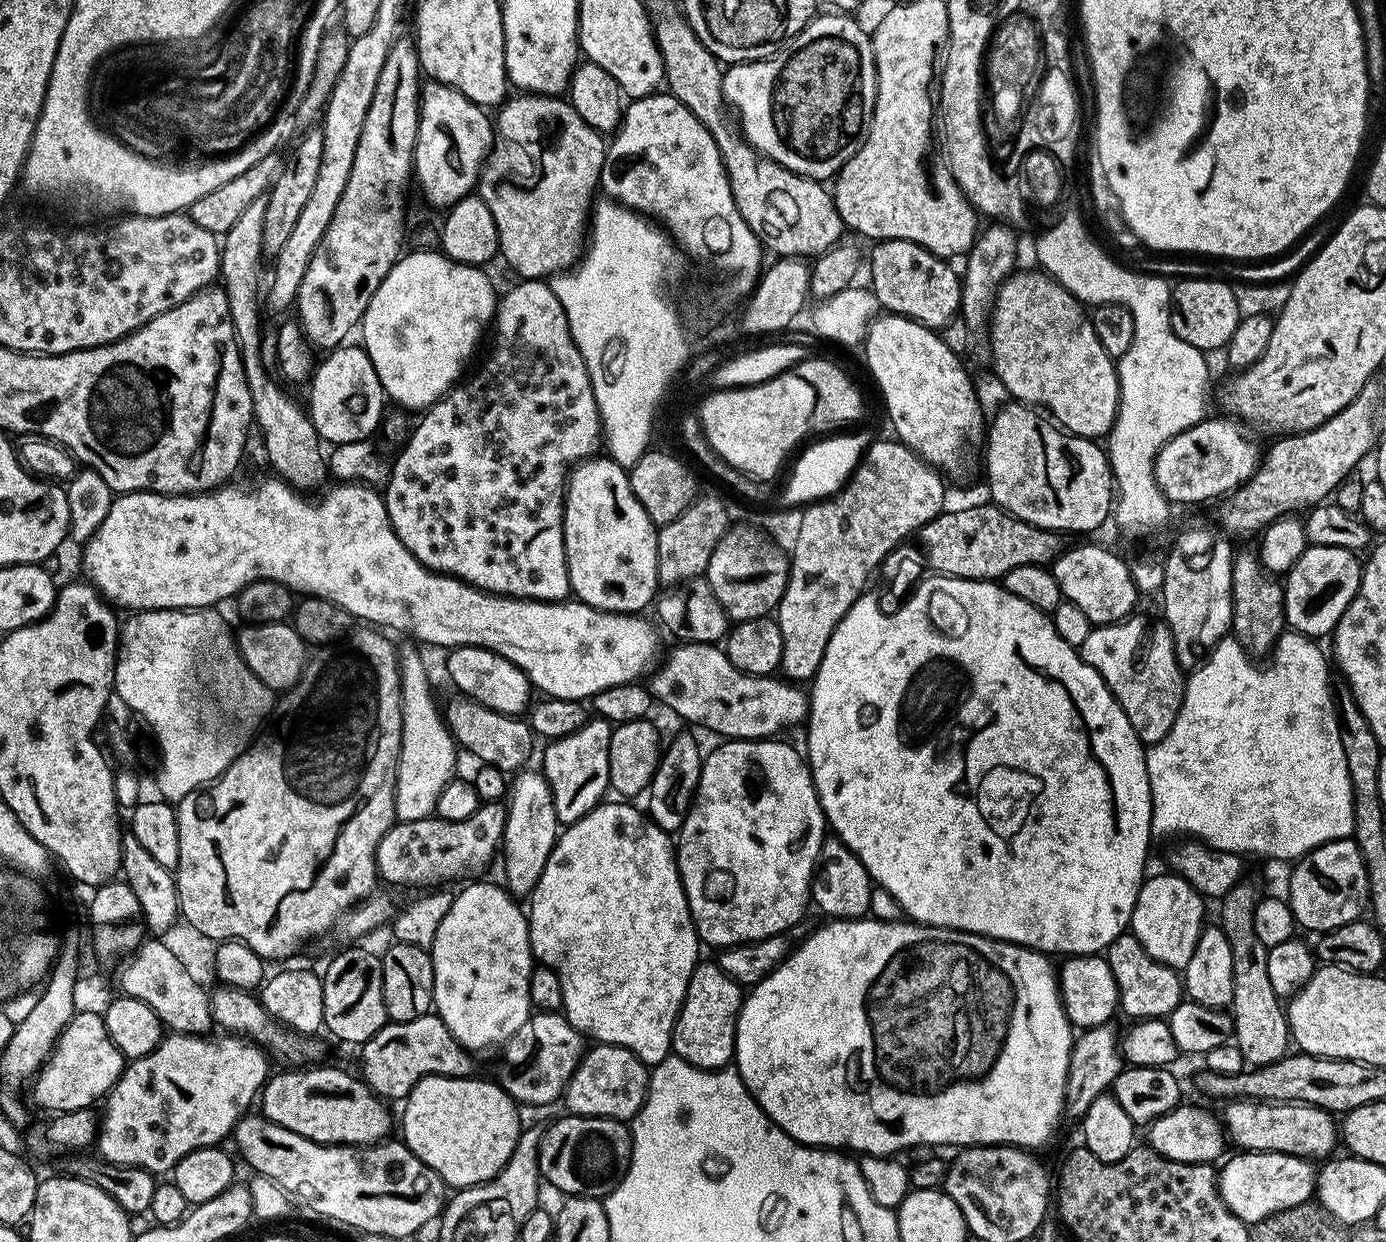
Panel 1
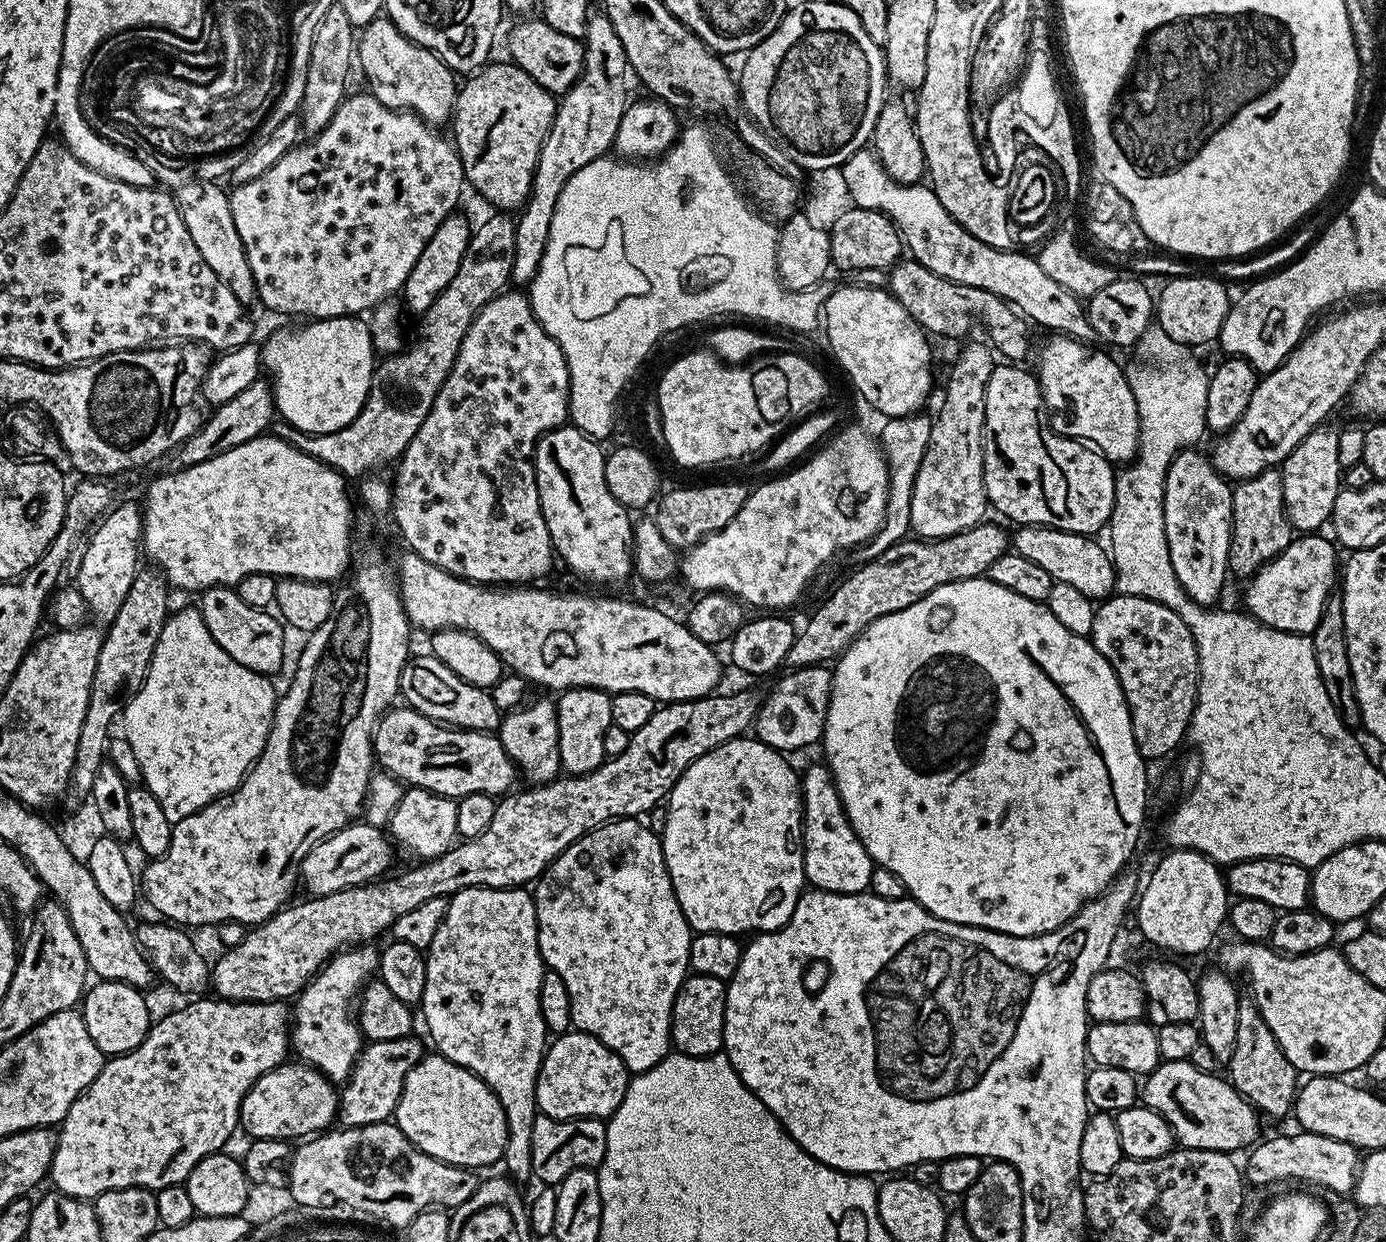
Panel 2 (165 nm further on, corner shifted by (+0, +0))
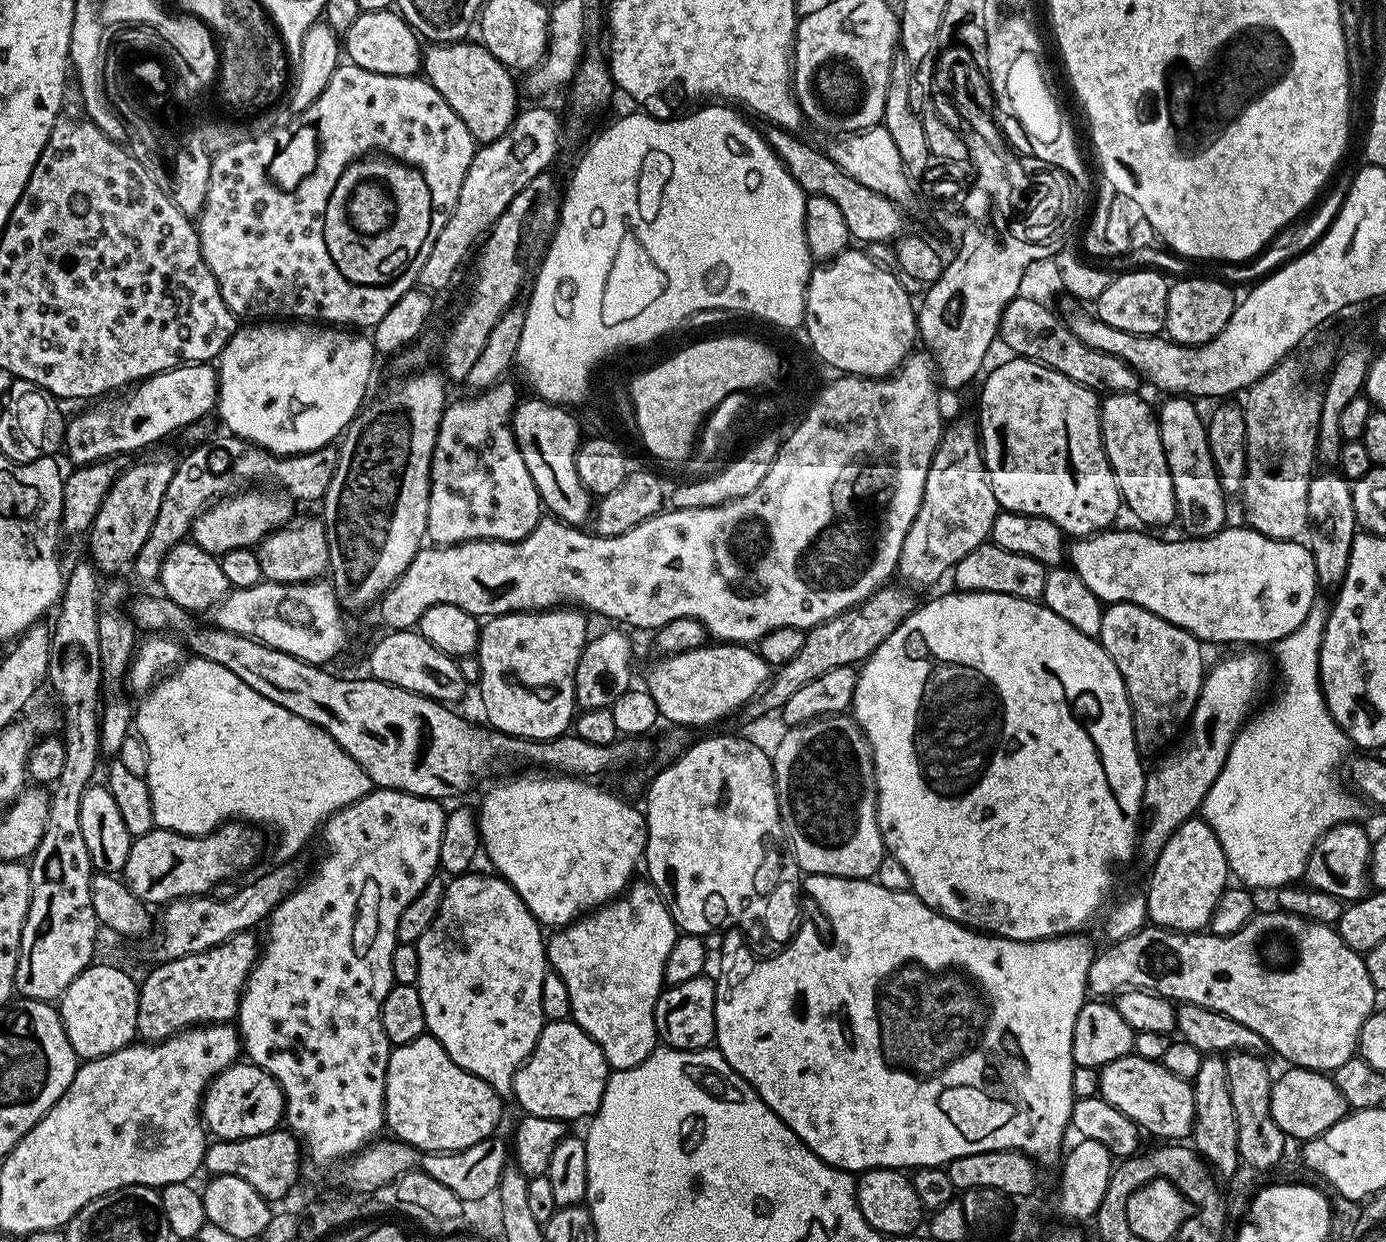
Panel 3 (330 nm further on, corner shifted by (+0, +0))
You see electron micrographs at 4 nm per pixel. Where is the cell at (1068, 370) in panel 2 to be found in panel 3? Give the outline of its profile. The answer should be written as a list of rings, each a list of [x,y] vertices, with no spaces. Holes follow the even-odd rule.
[[[1113,392],[1099,401],[1098,413],[1104,453],[1116,485],[1120,487],[1123,507],[1129,508],[1144,524],[1173,523],[1176,520],[1176,499],[1154,408],[1140,394]]]

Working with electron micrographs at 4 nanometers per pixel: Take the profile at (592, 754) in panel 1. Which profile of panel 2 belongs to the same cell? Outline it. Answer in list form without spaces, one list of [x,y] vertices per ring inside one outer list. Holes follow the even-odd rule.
[[[570,688],[559,693],[556,705],[560,766],[565,773],[584,776],[604,763],[606,730],[613,727],[612,696],[597,688]]]

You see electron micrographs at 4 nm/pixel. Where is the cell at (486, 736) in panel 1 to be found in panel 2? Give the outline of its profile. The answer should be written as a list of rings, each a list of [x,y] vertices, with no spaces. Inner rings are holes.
[[[431,654],[413,655],[404,665],[400,675],[399,695],[402,700],[404,696],[403,703],[407,707],[450,728],[459,728],[465,732],[495,733],[500,727],[502,713],[494,702],[491,691],[458,678],[450,666]]]

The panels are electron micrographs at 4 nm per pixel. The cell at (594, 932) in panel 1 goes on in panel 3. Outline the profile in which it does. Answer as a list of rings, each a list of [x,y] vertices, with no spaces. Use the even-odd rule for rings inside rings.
[[[640,878],[628,885],[626,891],[617,896],[615,900],[583,915],[579,920],[573,920],[571,924],[553,931],[546,940],[546,960],[551,971],[557,972],[566,982],[566,990],[570,990],[570,1006],[572,1007],[571,1019],[575,1020],[584,1033],[599,1044],[602,1054],[606,1058],[609,1069],[619,1070],[621,1068],[633,1068],[638,1066],[658,1047],[658,1037],[656,1035],[656,1003],[660,997],[662,989],[665,987],[664,971],[666,970],[666,958],[670,958],[670,950],[674,950],[674,942],[678,935],[678,929],[666,902],[658,894],[658,890],[653,884],[649,884],[647,879]]]

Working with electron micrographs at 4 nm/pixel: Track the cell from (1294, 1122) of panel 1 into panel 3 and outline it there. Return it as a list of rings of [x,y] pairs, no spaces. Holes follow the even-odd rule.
[[[1129,1054],[1104,1065],[1098,1073],[1098,1096],[1121,1111],[1140,1130],[1148,1131],[1152,1136],[1161,1136],[1164,1142],[1180,1142],[1191,1133],[1196,1120],[1191,1083],[1178,1078],[1178,1074],[1170,1074],[1161,1061]]]

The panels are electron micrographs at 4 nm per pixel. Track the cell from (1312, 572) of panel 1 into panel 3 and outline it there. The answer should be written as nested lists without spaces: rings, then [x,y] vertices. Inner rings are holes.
[[[1225,526],[1219,532],[1209,536],[1179,538],[1180,540],[1159,540],[1158,537],[1147,536],[1144,532],[1112,532],[1113,530],[1105,530],[1083,538],[1073,539],[1067,545],[1066,560],[1070,567],[1076,571],[1078,578],[1082,578],[1082,582],[1086,582],[1086,586],[1090,586],[1090,590],[1094,590],[1096,597],[1105,605],[1137,604],[1154,614],[1158,614],[1158,618],[1166,618],[1166,622],[1184,628],[1201,642],[1209,640],[1212,644],[1240,644],[1236,646],[1268,644],[1268,646],[1272,646],[1275,645],[1277,640],[1286,638],[1286,634],[1298,630],[1298,626],[1302,626],[1302,622],[1306,622],[1306,614],[1310,612],[1310,606],[1318,599],[1318,585],[1316,583],[1312,549],[1308,547],[1307,543],[1301,542],[1299,539],[1275,540],[1258,534],[1258,530],[1253,528],[1239,527]]]

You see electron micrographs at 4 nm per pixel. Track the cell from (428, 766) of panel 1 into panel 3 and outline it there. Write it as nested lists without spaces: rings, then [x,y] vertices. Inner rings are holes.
[[[188,658],[179,666],[172,669],[163,680],[156,683],[151,690],[143,693],[141,704],[137,703],[134,708],[134,732],[144,744],[145,754],[148,755],[148,772],[146,779],[150,790],[150,802],[154,810],[154,825],[158,828],[165,828],[171,832],[177,832],[183,836],[205,836],[208,832],[219,828],[221,824],[229,822],[247,822],[252,826],[259,826],[261,829],[269,828],[272,836],[272,856],[276,862],[292,862],[297,858],[300,847],[311,838],[317,835],[324,821],[328,820],[338,810],[358,802],[365,794],[373,791],[374,785],[366,770],[346,750],[334,742],[332,735],[322,730],[316,724],[306,722],[298,718],[298,714],[290,714],[286,706],[278,706],[278,702],[270,702],[270,698],[262,698],[258,690],[250,690],[238,674],[230,674],[226,666],[218,666],[218,662],[201,660],[199,658]]]

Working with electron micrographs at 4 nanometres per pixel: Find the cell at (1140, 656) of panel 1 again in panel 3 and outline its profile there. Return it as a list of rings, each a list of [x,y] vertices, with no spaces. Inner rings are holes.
[[[1137,604],[1107,605],[1102,614],[1098,639],[1106,654],[1110,654],[1114,666],[1118,666],[1118,674],[1122,674],[1124,679],[1128,701],[1132,707],[1132,729],[1136,735],[1136,747],[1141,753],[1148,754],[1155,748],[1163,749],[1169,742],[1175,741],[1178,733],[1187,725],[1198,702],[1200,687],[1204,684],[1206,663],[1204,664],[1204,652],[1200,649],[1203,648],[1201,641],[1184,628],[1166,622],[1166,618],[1158,618],[1158,614]]]

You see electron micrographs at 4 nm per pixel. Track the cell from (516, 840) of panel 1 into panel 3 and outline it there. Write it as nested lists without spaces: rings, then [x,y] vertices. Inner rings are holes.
[[[557,606],[543,612],[507,612],[501,616],[489,616],[480,624],[480,637],[474,653],[481,666],[478,683],[480,704],[484,707],[485,718],[489,720],[487,723],[495,731],[509,738],[537,741],[565,735],[573,727],[578,712],[574,670],[584,645],[590,639],[587,618],[579,607]]]

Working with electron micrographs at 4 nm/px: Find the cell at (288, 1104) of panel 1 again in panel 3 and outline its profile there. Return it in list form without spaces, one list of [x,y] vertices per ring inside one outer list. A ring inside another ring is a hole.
[[[237,1062],[219,1072],[208,1084],[204,1091],[202,1119],[205,1129],[217,1140],[254,1138],[254,1134],[274,1132],[281,1127],[284,1095],[270,1073],[262,1071],[257,1064]]]

